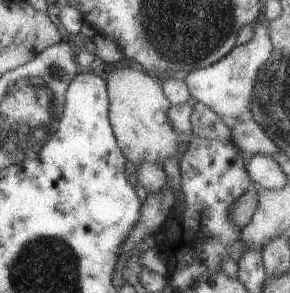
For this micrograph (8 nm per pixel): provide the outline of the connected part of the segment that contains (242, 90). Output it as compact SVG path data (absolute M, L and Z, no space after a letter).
M258 18L253 25L253 37L247 43L236 44L219 61L212 63L210 66L191 71L187 78L184 79L190 89L190 95L197 102L208 105L229 123L248 116L250 113L252 91L257 72L272 54L273 44L267 21L263 18Z

